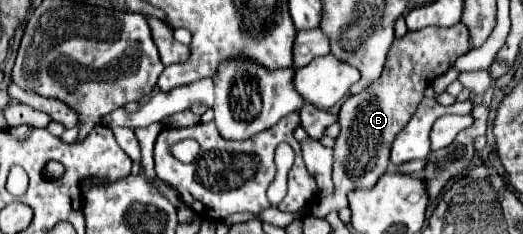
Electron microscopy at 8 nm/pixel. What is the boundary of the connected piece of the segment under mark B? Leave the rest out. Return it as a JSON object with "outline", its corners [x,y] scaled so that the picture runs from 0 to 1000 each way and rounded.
{"outline":[[[885,98],[862,115],[813,115],[782,132],[774,158],[755,167],[740,235],[728,338],[721,338],[702,389],[671,406],[648,483],[652,577],[641,603],[637,688],[637,782],[641,825],[606,850],[595,876],[595,919],[621,927],[637,893],[667,876],[663,825],[683,808],[709,808],[744,714],[744,645],[759,568],[782,526],[797,449],[809,423],[809,389],[828,338],[847,321],[874,244],[901,209],[897,132]]]}

